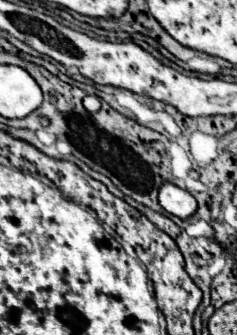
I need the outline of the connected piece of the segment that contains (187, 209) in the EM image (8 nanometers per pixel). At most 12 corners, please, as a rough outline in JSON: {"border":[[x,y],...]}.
{"border":[[162,184],[158,202],[168,214],[180,220],[198,210],[194,196]]}

